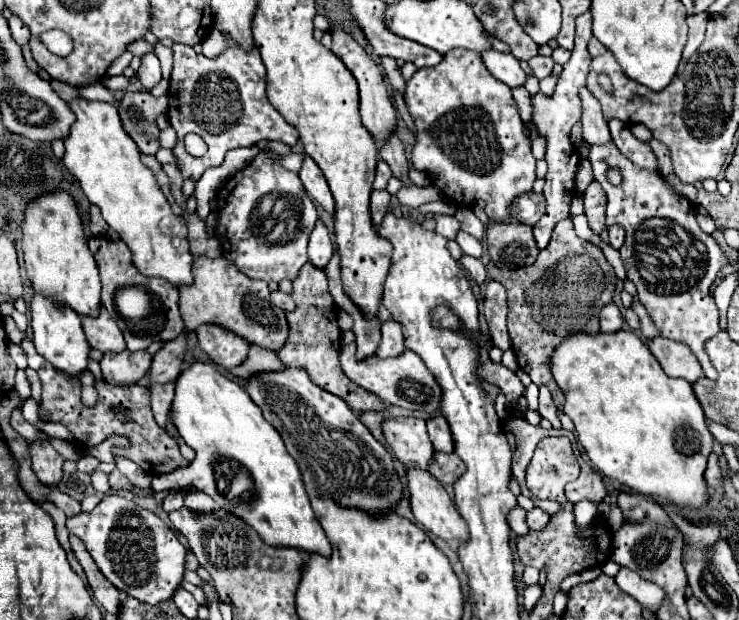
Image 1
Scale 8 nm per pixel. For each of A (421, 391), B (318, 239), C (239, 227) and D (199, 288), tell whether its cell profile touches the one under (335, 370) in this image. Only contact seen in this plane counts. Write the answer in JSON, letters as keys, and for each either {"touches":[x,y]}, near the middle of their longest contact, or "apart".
{"A":{"touches":[358,384]},"B":{"touches":[316,266]},"C":{"touches":[299,271]},"D":{"touches":[288,331]}}

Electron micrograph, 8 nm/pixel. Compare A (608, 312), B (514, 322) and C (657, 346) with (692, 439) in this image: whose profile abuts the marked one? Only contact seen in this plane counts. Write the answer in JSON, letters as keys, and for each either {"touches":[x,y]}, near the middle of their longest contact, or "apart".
{"A":{"touches":[612,332]},"B":{"touches":[550,366]},"C":{"touches":[663,369]}}

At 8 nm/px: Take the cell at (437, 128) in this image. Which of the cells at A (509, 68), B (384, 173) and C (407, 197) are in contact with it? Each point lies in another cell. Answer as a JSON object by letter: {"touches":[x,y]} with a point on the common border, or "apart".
{"A":{"touches":[493,75]},"B":"apart","C":{"touches":[436,188]}}

